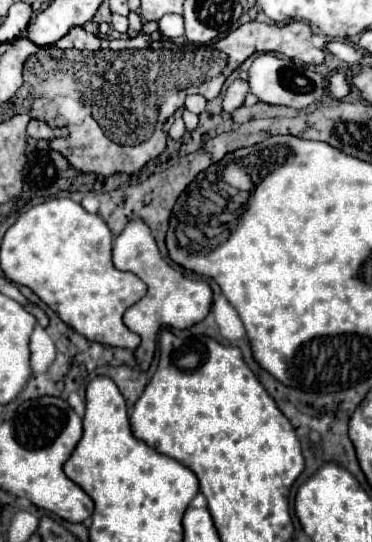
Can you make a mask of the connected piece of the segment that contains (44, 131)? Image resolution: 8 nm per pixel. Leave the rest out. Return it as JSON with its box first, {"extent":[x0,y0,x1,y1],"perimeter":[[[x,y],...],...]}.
{"extent":[27,119,69,141],"perimeter":[[[33,119],[27,125],[27,133],[33,139],[45,139],[45,141],[55,139],[55,137],[67,137],[69,135],[69,131],[65,127],[59,127],[57,129],[57,127],[51,127],[51,125],[47,125],[45,121],[39,121],[39,119]]]}

